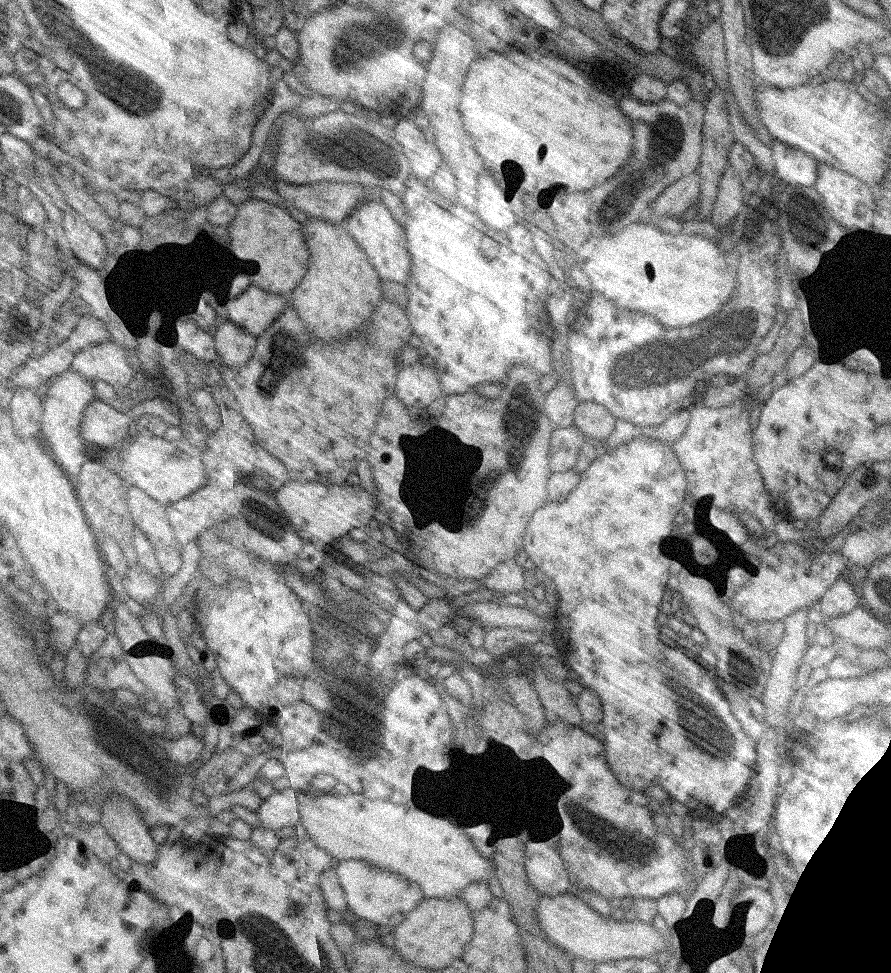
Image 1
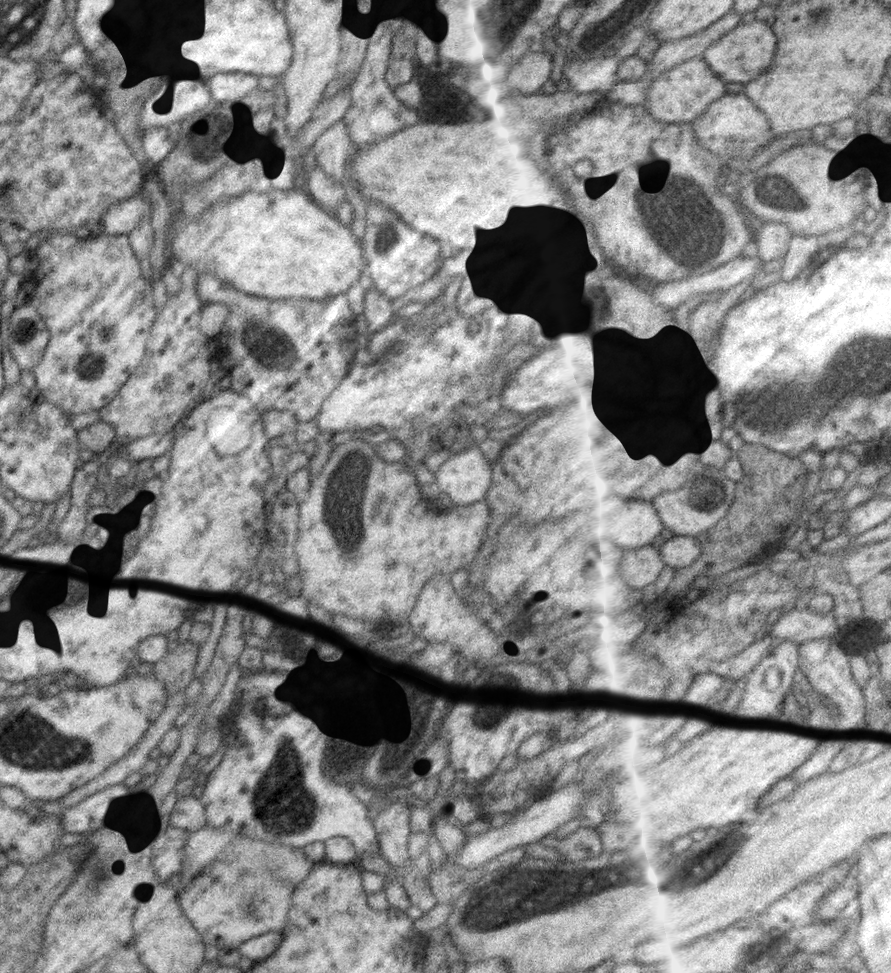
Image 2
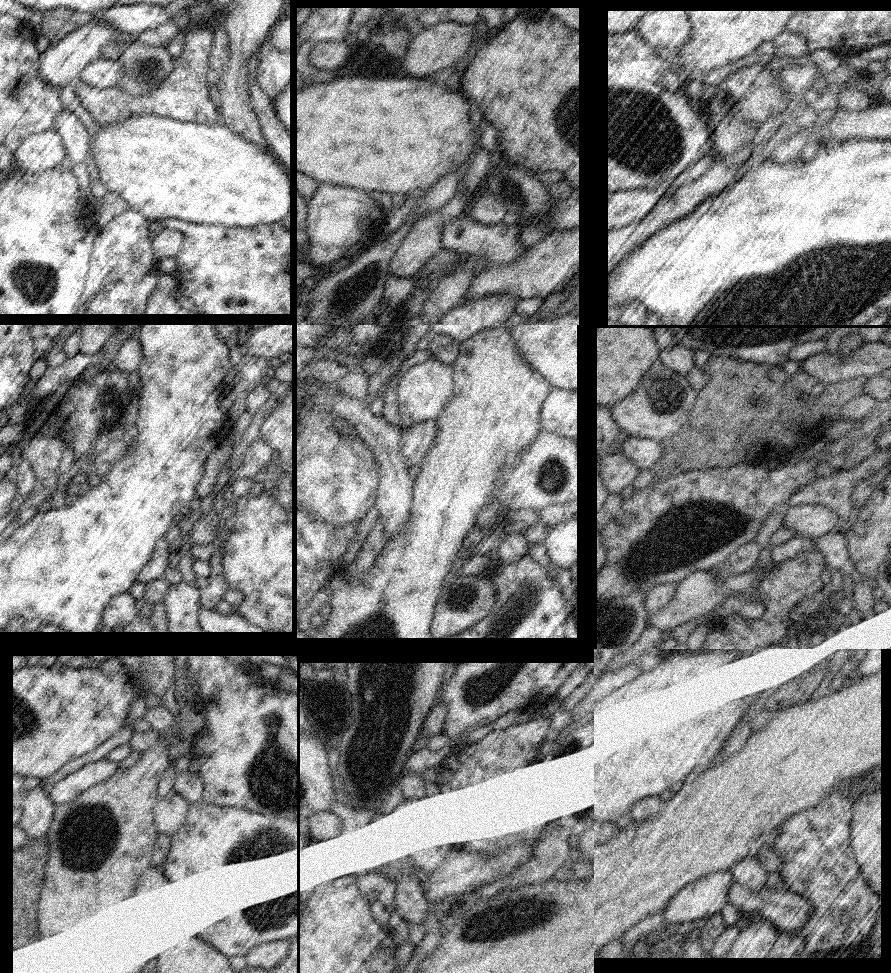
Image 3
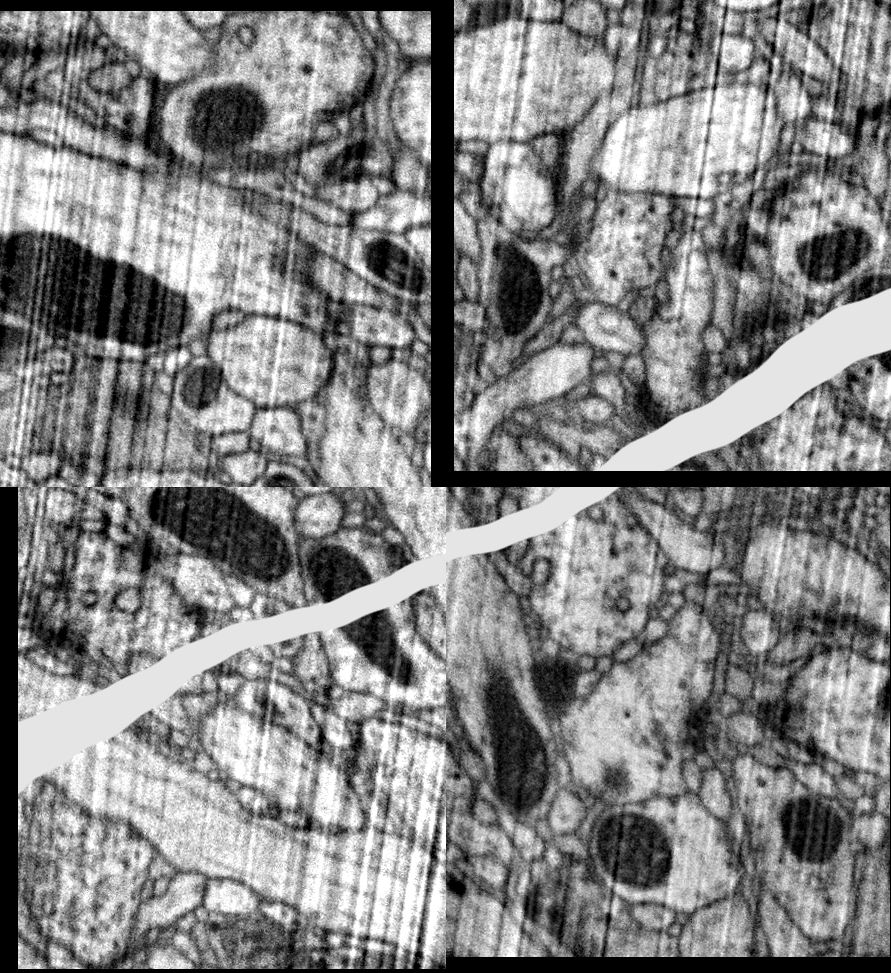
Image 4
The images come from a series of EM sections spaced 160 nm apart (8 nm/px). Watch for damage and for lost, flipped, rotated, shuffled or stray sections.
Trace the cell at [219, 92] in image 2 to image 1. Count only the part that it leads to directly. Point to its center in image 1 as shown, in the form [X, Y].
[792, 166]

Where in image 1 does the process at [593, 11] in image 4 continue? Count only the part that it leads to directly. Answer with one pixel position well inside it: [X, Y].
[672, 201]

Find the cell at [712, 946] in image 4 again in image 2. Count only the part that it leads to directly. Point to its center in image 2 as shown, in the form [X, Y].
[171, 947]

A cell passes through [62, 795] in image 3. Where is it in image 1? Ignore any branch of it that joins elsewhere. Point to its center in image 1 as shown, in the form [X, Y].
[543, 866]

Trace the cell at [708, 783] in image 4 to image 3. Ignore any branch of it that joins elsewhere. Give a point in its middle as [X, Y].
[170, 813]

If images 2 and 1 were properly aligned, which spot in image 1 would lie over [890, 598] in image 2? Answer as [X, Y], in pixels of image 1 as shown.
[9, 279]

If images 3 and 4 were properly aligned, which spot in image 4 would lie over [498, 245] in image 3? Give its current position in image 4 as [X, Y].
[332, 237]

